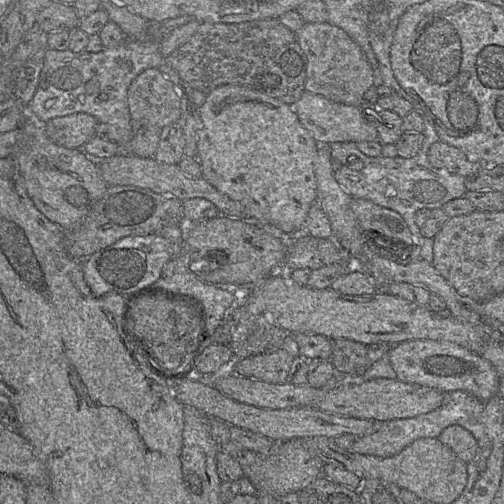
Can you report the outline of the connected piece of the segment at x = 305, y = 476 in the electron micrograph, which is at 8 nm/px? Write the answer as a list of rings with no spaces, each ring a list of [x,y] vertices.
[[[289,439],[277,442],[267,455],[248,450],[235,442],[220,445],[219,450],[234,458],[243,471],[243,476],[248,478],[257,492],[266,492],[278,499],[288,493],[298,493],[302,488],[322,475],[323,462],[311,454],[304,446],[302,439]]]

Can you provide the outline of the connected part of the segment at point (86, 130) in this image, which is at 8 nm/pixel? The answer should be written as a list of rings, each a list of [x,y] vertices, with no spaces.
[[[79,112],[56,117],[44,124],[47,136],[56,144],[69,149],[83,149],[95,136],[98,121],[93,116]]]

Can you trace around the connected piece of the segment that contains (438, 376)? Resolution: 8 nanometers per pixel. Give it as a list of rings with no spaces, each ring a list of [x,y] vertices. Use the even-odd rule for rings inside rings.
[[[409,340],[392,345],[388,357],[396,379],[441,391],[465,391],[480,400],[498,394],[499,377],[494,366],[480,354],[451,342],[434,340]]]

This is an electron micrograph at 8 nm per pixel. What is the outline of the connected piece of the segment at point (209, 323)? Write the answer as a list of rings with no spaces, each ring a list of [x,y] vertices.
[[[182,246],[182,251],[165,264],[158,280],[148,289],[166,291],[197,301],[206,313],[206,331],[209,336],[212,336],[222,323],[225,315],[240,301],[240,299],[243,299],[245,295],[247,295],[245,292],[249,291],[251,287],[230,288],[206,283],[199,279],[193,271],[190,271],[190,263],[191,258],[189,252],[183,249]]]

